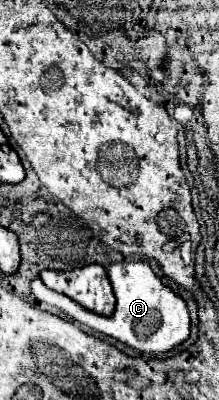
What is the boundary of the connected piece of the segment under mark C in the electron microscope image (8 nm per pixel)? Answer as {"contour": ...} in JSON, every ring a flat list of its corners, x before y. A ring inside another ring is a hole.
{"contour":[[122,261,122,263,112,263,108,267,108,277,114,289,116,297,116,309,110,317,96,315,94,311,84,311,78,303,72,303,66,295,54,293,52,289,44,287,40,277,32,279,30,291,32,295,48,305,58,307,62,313,66,313,72,321,86,325,98,333,104,333,144,355,162,355,178,347,182,341,188,339,190,335,190,317,188,317,188,307,186,301,174,293,150,267,148,261]]}

